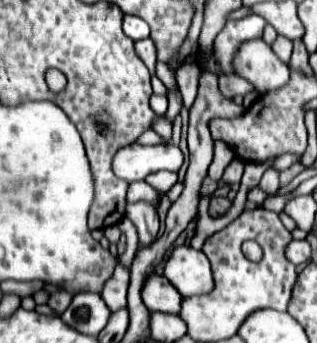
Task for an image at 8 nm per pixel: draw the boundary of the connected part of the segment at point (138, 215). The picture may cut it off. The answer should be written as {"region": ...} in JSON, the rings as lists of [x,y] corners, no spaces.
{"region":[[[137,201],[137,203],[129,203],[125,217],[129,217],[133,221],[133,225],[139,231],[139,241],[147,247],[155,241],[157,231],[159,231],[159,217],[157,217],[157,207],[145,201]]]}

